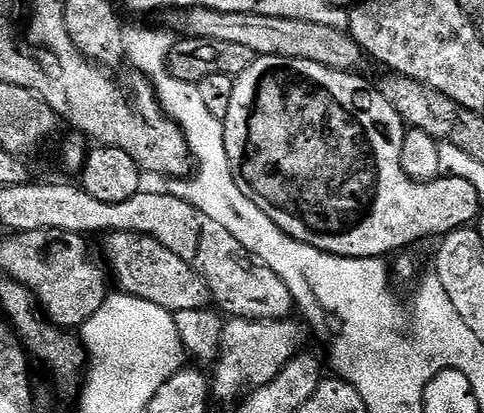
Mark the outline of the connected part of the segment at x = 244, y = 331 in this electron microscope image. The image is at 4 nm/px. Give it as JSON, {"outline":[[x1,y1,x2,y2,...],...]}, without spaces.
{"outline":[[230,319,222,327,222,343,216,358,212,393,217,397,241,394,251,387,257,387,275,377,287,361,299,352,298,329,293,320,248,321]]}

